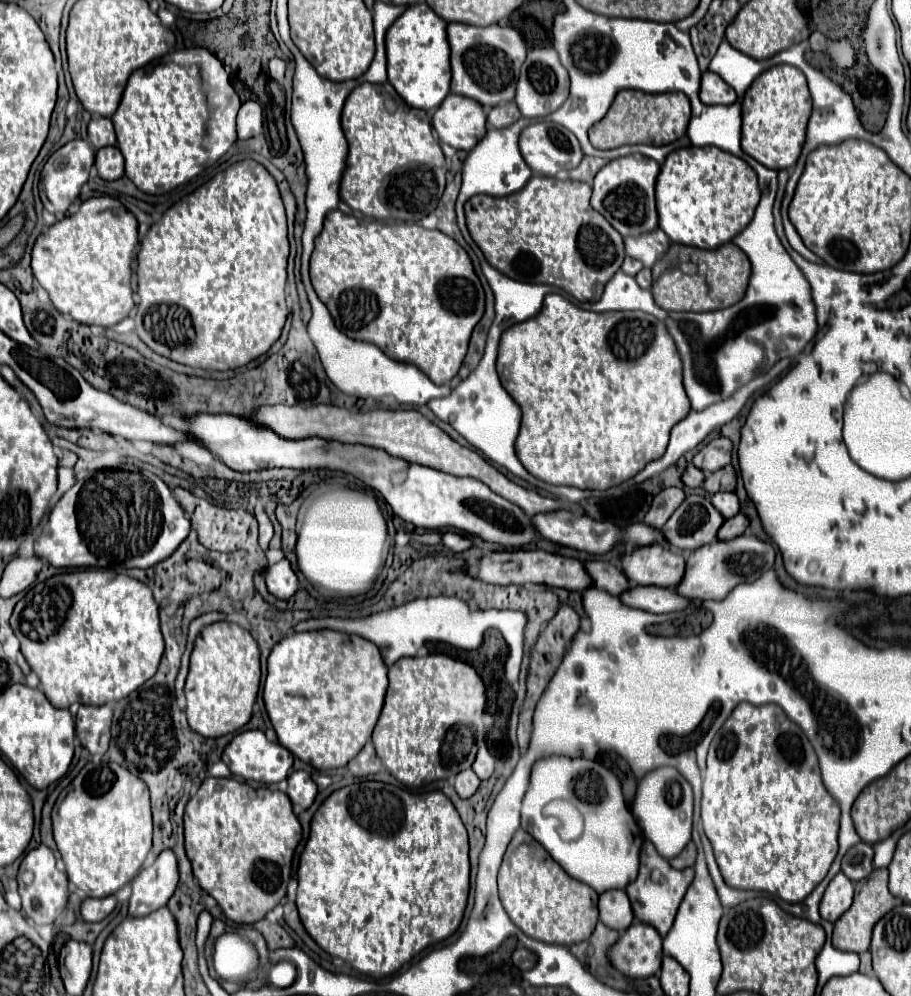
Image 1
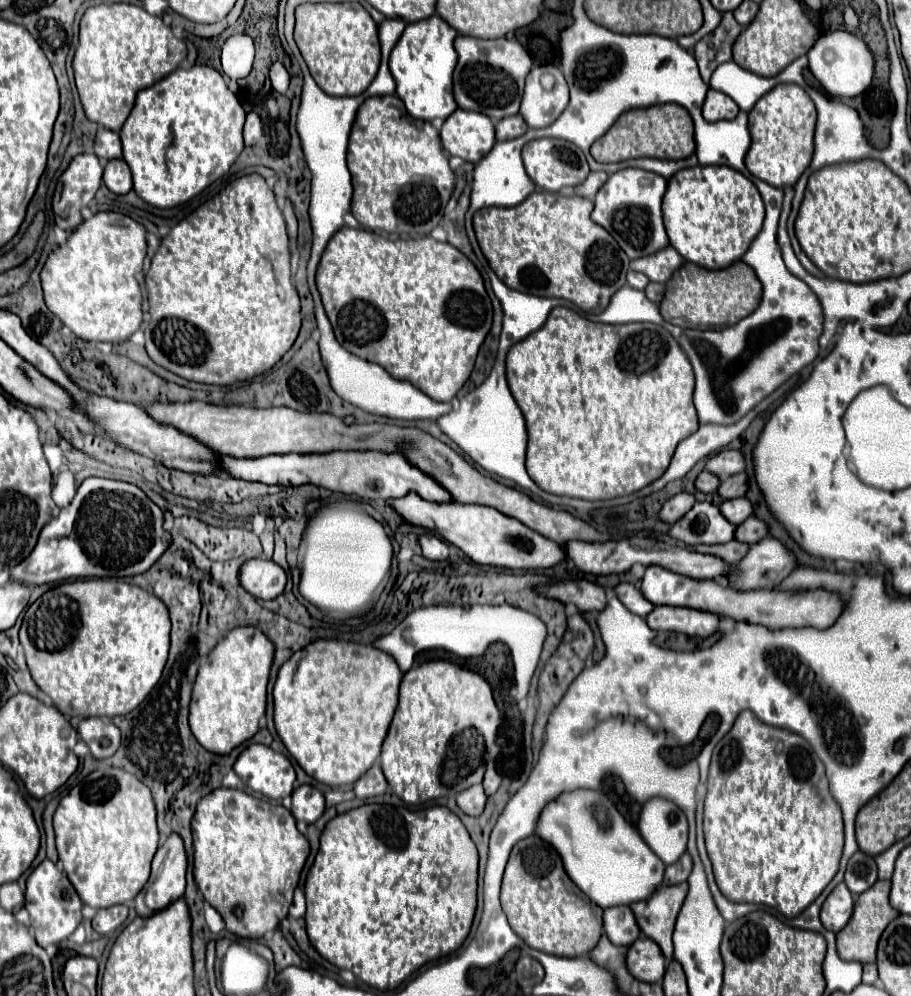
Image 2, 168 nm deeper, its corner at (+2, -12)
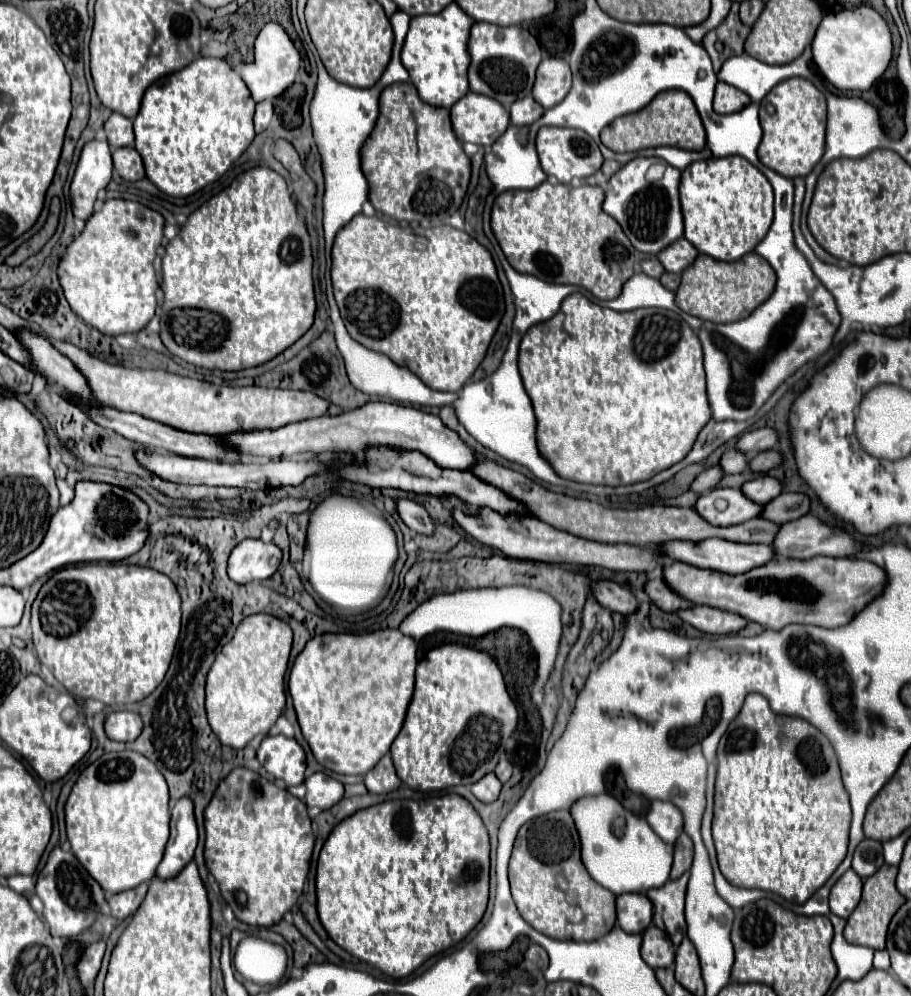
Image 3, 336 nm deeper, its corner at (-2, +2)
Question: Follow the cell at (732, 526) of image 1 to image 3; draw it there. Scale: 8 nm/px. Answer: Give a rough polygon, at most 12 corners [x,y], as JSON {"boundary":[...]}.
{"boundary":[[779,494],[759,518],[775,524],[809,512],[803,494]]}

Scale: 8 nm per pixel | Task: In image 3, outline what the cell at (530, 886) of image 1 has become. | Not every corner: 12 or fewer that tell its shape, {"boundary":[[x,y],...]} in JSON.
{"boundary":[[569,810],[521,826],[509,882],[521,918],[557,940],[615,926]]}

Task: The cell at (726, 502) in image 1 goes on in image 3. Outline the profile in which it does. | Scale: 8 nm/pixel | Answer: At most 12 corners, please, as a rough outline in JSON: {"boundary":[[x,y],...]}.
{"boundary":[[771,476],[745,482],[747,498],[767,504],[781,494],[781,484]]}

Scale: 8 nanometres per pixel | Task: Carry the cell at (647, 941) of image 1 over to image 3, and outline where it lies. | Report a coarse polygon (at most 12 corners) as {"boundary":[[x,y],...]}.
{"boundary":[[651,924],[643,932],[641,956],[651,968],[669,968],[675,948]]}

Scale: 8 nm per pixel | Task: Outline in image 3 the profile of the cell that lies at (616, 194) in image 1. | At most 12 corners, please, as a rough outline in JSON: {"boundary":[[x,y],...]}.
{"boundary":[[637,156],[611,176],[603,210],[657,254],[683,236],[681,172],[645,174]]}

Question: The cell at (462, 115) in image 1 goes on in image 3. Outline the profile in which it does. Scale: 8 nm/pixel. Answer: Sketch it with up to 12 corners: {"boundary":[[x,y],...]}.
{"boundary":[[467,92],[451,108],[461,142],[491,146],[509,112],[489,96]]}

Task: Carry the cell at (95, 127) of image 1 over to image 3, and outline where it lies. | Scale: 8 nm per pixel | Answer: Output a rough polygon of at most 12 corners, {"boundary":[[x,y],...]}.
{"boundary":[[111,114],[105,134],[111,148],[133,146],[133,122]]}

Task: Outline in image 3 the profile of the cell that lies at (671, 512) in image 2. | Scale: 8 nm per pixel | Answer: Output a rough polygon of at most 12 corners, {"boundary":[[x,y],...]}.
{"boundary":[[719,466],[709,468],[693,480],[695,494],[715,488],[723,478]]}

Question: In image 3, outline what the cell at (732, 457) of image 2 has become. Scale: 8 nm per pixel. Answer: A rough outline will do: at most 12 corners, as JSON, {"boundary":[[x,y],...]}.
{"boundary":[[771,428],[743,434],[735,448],[753,456],[771,450],[777,434]]}

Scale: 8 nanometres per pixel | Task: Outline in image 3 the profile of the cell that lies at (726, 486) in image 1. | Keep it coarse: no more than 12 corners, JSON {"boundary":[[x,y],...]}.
{"boundary":[[775,450],[751,458],[751,472],[767,472],[781,464]]}

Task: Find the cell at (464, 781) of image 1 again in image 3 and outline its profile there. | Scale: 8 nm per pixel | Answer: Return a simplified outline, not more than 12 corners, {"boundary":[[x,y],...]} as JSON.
{"boundary":[[485,774],[471,786],[481,802],[497,800],[503,784],[495,774]]}

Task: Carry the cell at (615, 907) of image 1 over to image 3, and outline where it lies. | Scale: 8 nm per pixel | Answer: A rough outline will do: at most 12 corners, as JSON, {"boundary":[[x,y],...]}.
{"boundary":[[645,894],[617,896],[617,924],[641,934],[653,916]]}

